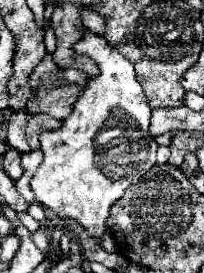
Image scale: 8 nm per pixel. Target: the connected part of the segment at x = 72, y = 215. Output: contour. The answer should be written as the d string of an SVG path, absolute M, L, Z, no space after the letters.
M85 31L73 49L77 55L91 57L99 65L101 75L89 79L73 113L63 121L63 127L43 133L41 151L45 159L31 177L29 187L37 203L49 207L61 219L75 221L93 239L101 241L109 231L107 217L111 205L155 165L159 145L149 133L151 107L135 79L133 65L107 45L105 37L91 31Z

